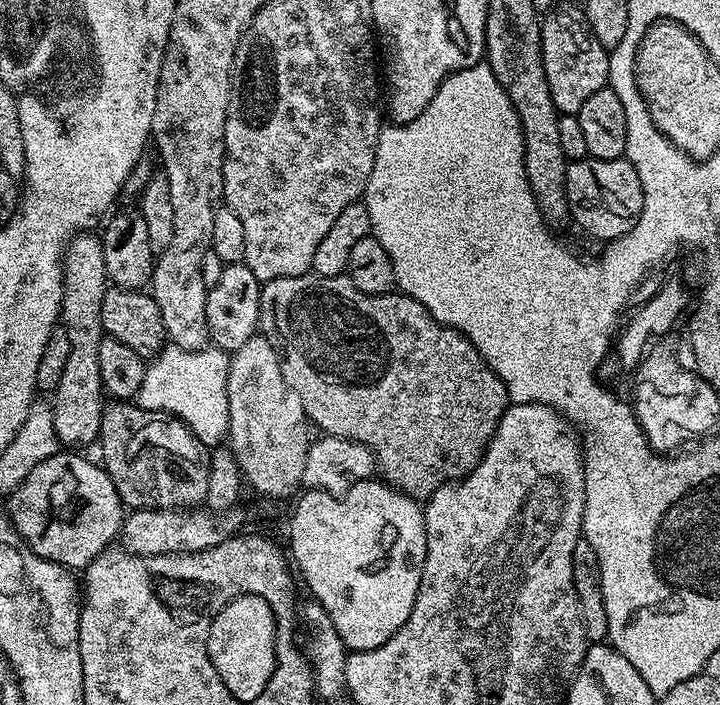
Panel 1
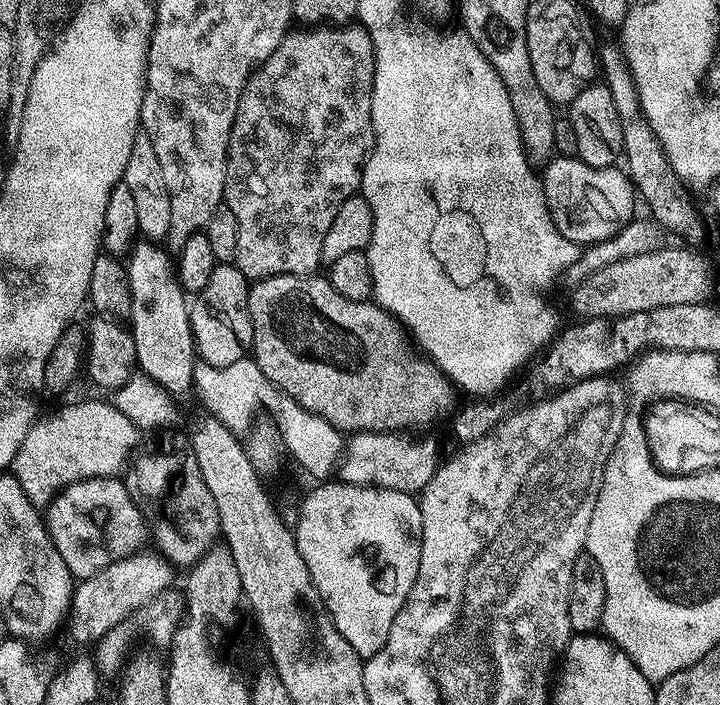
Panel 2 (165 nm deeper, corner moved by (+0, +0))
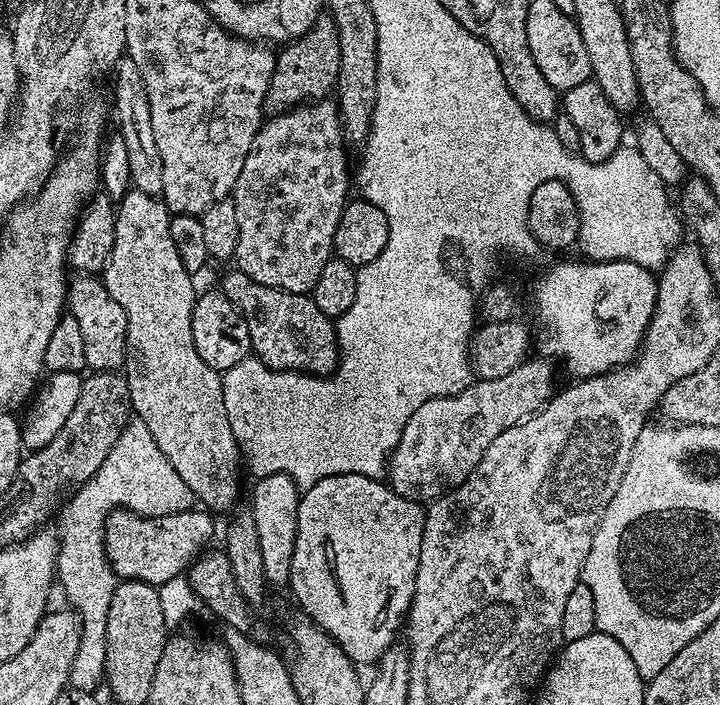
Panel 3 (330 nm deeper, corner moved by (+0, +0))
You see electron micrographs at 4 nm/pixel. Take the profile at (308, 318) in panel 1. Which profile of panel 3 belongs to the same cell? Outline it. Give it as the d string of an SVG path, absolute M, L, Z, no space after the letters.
M231 270L224 276L222 291L242 314L250 330L252 352L273 372L299 372L321 378L335 372L340 358L333 317L322 314L311 295L283 292L254 282L246 273Z

